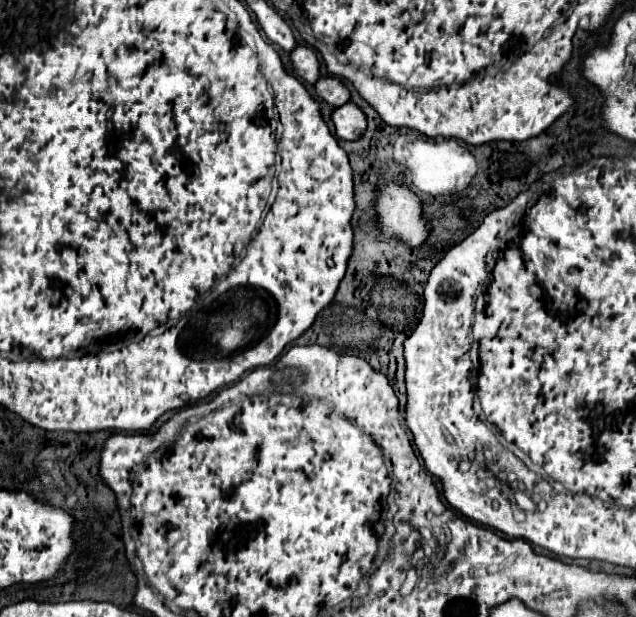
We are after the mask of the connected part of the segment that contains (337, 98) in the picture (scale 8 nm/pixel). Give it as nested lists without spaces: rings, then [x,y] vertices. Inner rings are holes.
[[[323,76],[323,78],[319,78],[319,82],[315,84],[315,92],[317,92],[319,98],[323,98],[333,108],[335,106],[343,106],[349,100],[349,90],[335,76]]]

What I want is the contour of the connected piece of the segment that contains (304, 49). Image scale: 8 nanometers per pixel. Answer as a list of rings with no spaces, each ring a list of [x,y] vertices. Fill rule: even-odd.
[[[299,44],[299,46],[295,46],[295,50],[289,52],[289,58],[291,58],[293,70],[299,78],[303,78],[309,84],[317,82],[317,78],[319,78],[319,60],[317,60],[317,54],[315,54],[313,48]]]

